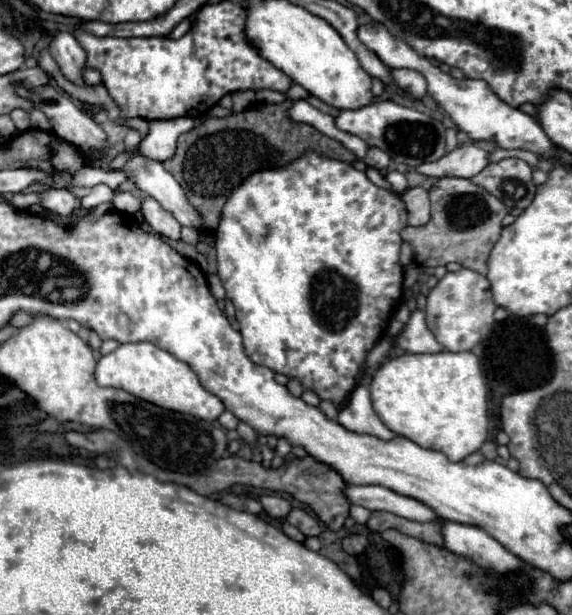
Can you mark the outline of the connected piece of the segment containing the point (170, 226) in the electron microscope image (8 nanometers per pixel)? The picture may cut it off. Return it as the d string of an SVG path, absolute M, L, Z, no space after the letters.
M145 197L141 201L141 213L155 233L159 233L163 237L169 237L169 239L179 239L181 225L153 197Z

